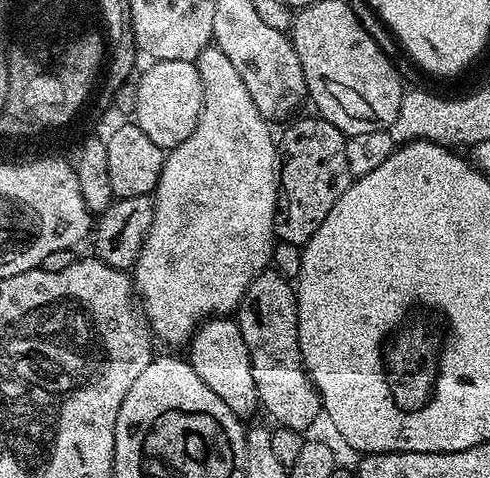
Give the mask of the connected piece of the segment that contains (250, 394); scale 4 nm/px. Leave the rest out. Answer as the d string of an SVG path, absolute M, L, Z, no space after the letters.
M215 317L198 326L188 344L188 361L196 369L196 377L232 409L239 417L247 417L259 410L256 380L252 377L252 357L248 357L248 345L244 345L244 333L240 333L237 322L230 317Z

